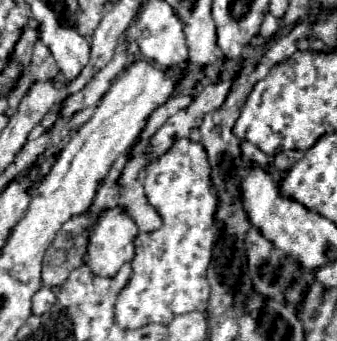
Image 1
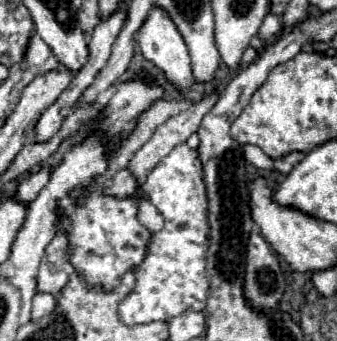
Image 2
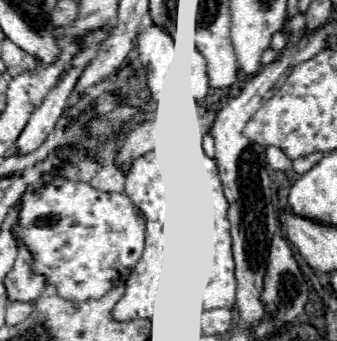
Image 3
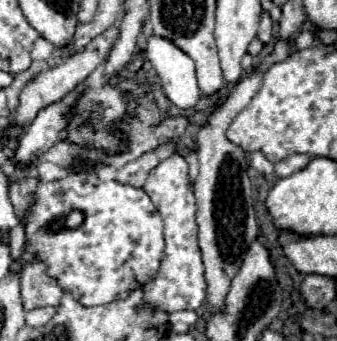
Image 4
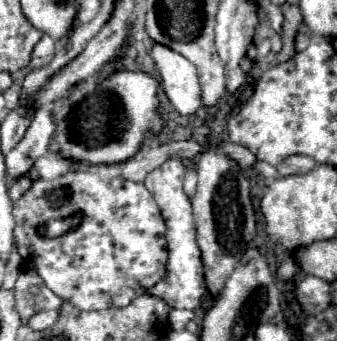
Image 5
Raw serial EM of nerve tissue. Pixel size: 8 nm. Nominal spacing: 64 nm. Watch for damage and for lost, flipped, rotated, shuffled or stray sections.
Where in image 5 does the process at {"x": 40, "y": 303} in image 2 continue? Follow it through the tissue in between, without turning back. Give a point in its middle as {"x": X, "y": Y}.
{"x": 43, "y": 320}

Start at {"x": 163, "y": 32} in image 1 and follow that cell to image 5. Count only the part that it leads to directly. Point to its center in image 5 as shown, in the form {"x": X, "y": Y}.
{"x": 179, "y": 79}

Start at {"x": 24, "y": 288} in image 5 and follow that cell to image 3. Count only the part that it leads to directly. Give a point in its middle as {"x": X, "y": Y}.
{"x": 23, "y": 284}

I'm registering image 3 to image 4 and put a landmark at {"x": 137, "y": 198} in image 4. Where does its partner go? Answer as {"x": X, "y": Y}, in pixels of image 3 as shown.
{"x": 122, "y": 199}

